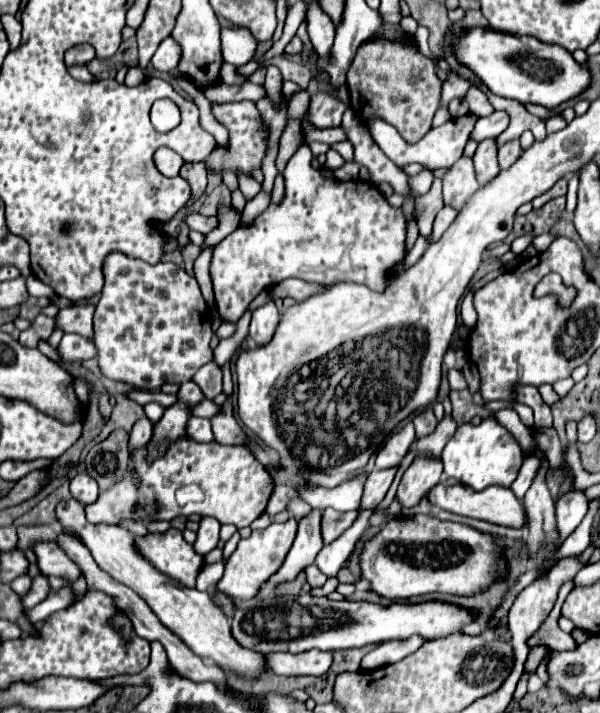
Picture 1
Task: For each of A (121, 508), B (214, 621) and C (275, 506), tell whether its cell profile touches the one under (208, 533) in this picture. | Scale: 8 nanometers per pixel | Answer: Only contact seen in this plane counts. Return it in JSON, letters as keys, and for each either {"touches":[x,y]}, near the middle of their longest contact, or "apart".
{"A":{"touches":[213,518]},"B":"apart","C":"apart"}

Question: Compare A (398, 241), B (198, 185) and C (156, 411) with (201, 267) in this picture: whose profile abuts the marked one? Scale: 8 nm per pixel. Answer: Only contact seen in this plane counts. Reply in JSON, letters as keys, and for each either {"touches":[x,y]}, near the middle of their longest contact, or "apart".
{"A":{"touches":[211,280]},"B":"apart","C":"apart"}

